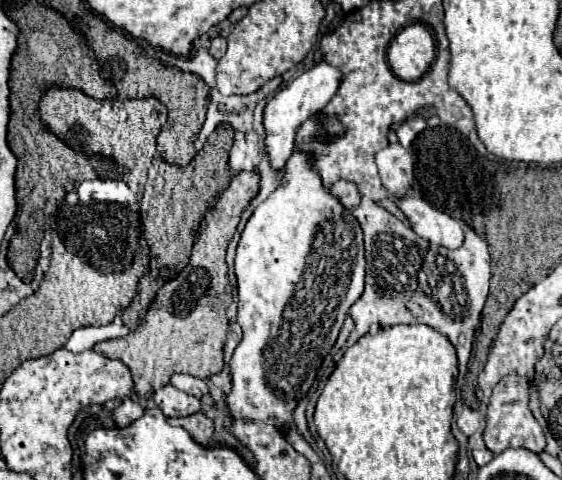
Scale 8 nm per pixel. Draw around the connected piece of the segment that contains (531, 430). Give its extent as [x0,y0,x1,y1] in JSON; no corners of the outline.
[484,375,546,455]

